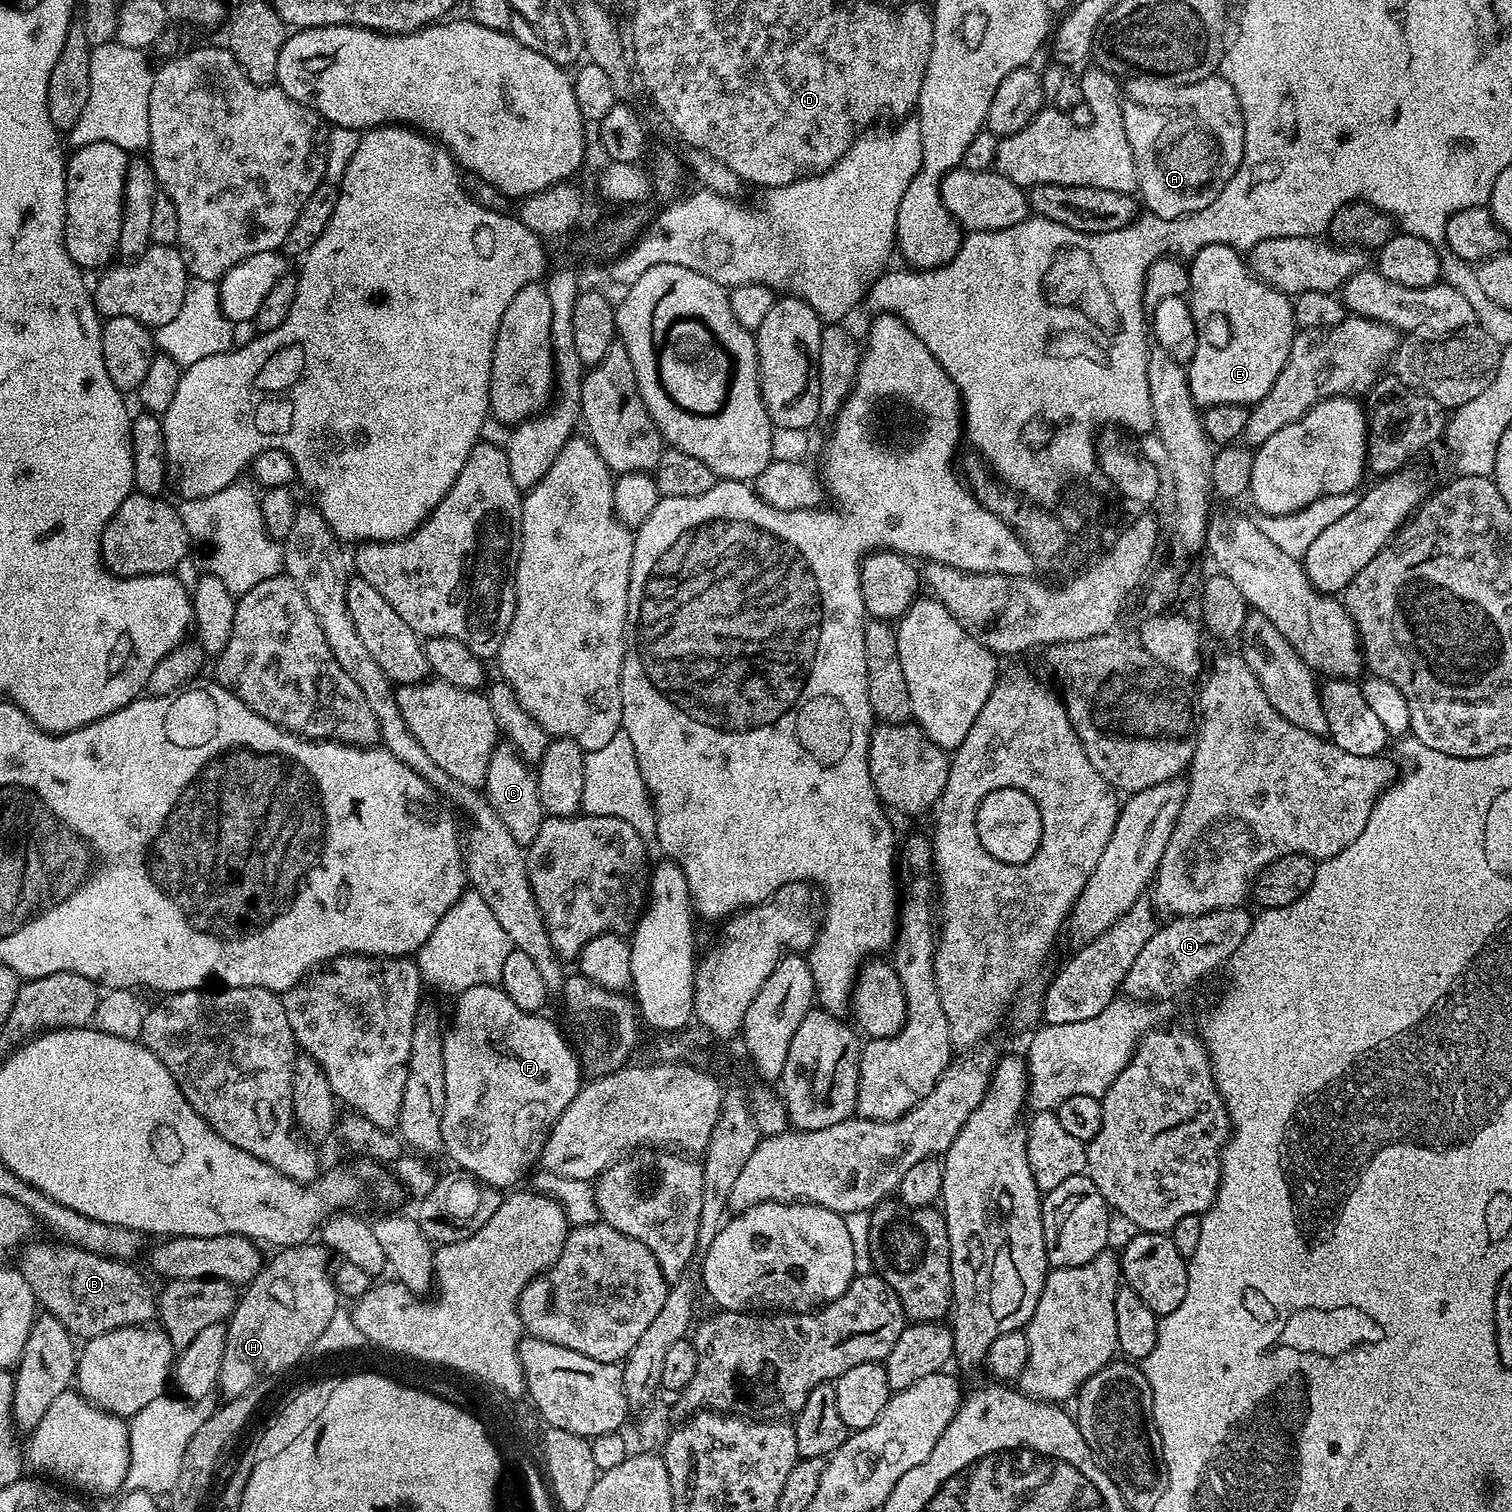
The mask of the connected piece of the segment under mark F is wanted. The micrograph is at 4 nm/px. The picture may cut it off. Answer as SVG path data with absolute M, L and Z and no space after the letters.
M495 984L470 986L470 990L459 993L455 999L452 1025L449 1023L444 1033L446 1106L442 1110L443 1151L448 1152L459 1171L475 1176L484 1184L508 1190L519 1185L516 1183L528 1171L533 1171L544 1149L545 1136L579 1094L582 1087L580 1057L566 1036L564 1041L554 1021L547 1020L544 1014L514 1006L503 988Z

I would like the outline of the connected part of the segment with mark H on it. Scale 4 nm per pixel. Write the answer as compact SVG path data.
M309 1242L306 1244L296 1244L293 1248L282 1248L275 1253L277 1256L272 1261L265 1263L261 1267L260 1273L257 1274L252 1281L239 1293L236 1308L232 1311L230 1319L227 1321L228 1334L226 1336L226 1354L222 1354L222 1370L220 1371L220 1378L218 1381L218 1392L221 1392L224 1398L238 1397L240 1394L250 1389L252 1384L257 1380L265 1378L276 1378L279 1372L284 1372L287 1368L292 1368L310 1349L315 1345L316 1339L323 1334L332 1319L338 1316L336 1311L336 1300L338 1301L338 1293L336 1291L336 1282L333 1273L330 1271L330 1264L328 1268L328 1256L330 1252L323 1243Z

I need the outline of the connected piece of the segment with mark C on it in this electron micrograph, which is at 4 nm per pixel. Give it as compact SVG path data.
M507 742L497 743L494 754L490 754L490 770L486 770L486 782L482 789L494 814L505 823L514 840L527 848L538 836L539 827L546 815L538 798L537 780L533 769L519 756L516 747Z

